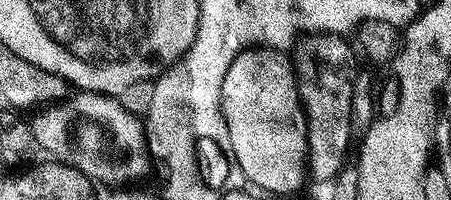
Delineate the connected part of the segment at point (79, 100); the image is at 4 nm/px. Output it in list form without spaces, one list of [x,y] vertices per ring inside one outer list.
[[[85,90],[76,95],[70,99],[71,106],[53,104],[40,109],[36,113],[40,114],[30,119],[35,146],[75,166],[96,183],[135,184],[138,178],[145,177],[153,158],[147,149],[147,135],[140,115],[127,112],[118,97],[109,94]]]

